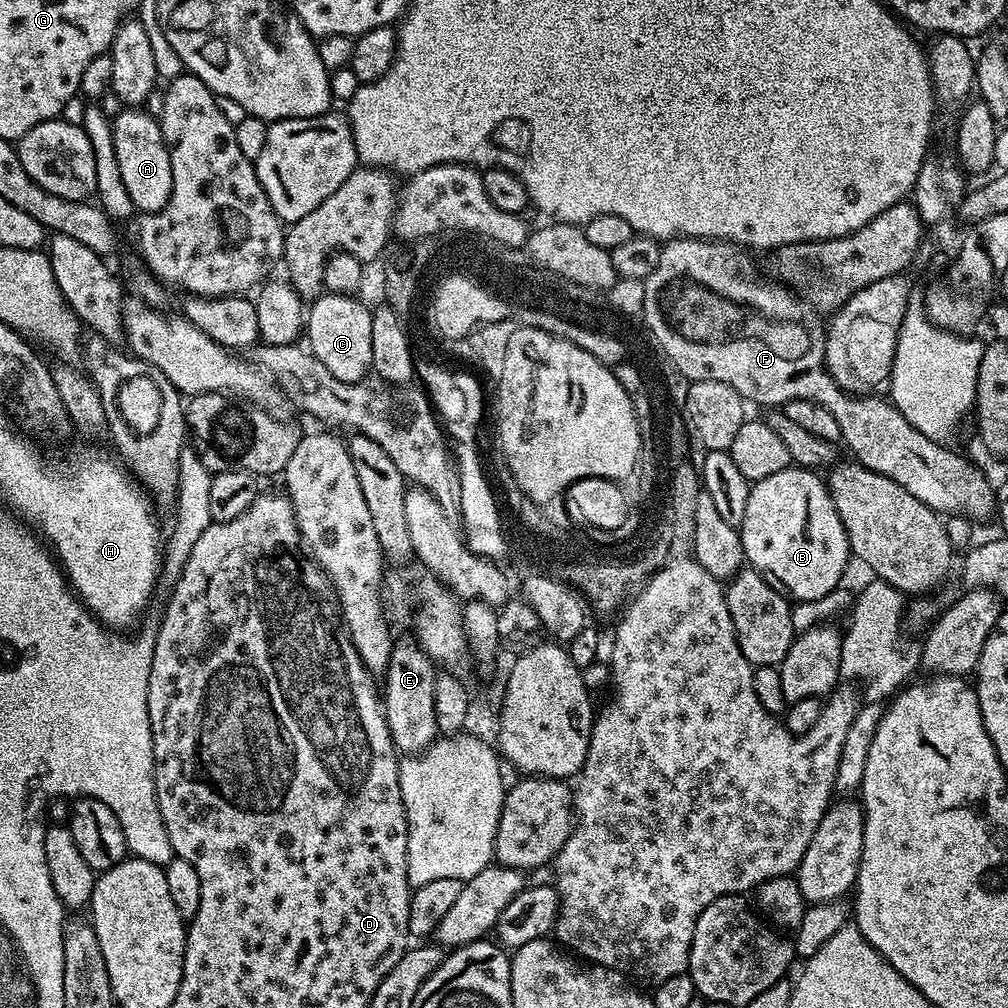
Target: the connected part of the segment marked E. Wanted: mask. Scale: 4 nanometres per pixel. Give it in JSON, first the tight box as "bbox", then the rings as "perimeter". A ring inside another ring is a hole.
{"bbox":[382,639,438,754],"perimeter":[[[397,639],[388,659],[388,666],[382,673],[382,707],[384,721],[392,735],[392,745],[400,754],[419,754],[427,750],[438,738],[436,715],[434,714],[434,686],[438,675],[437,665],[420,649],[415,639]]]}

